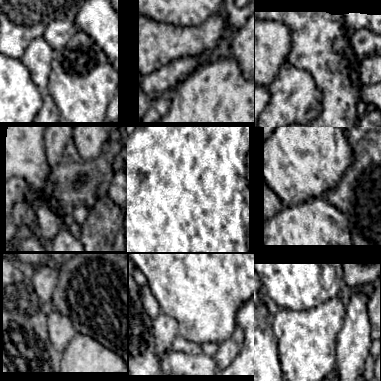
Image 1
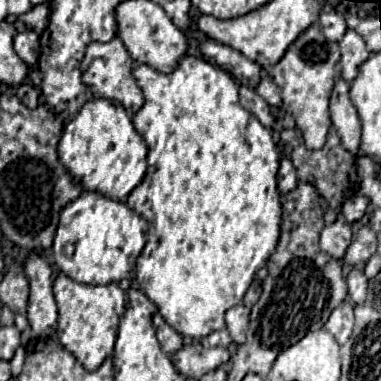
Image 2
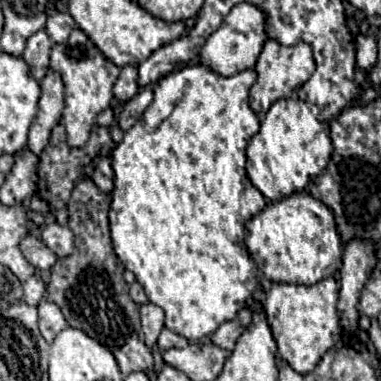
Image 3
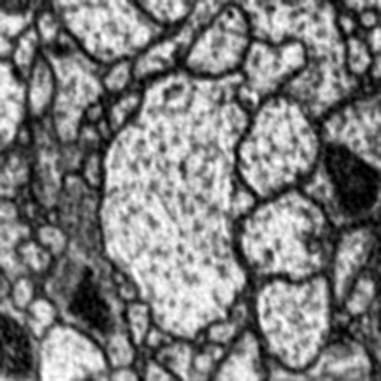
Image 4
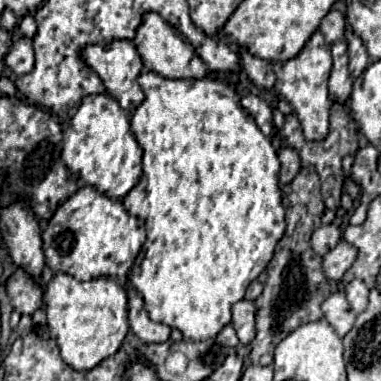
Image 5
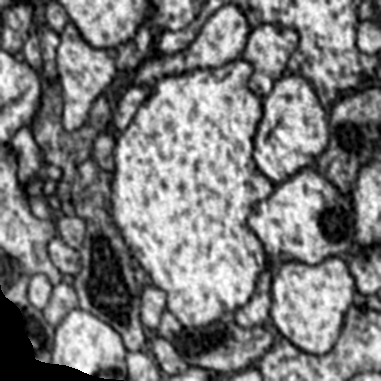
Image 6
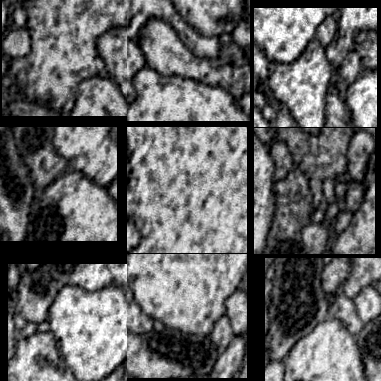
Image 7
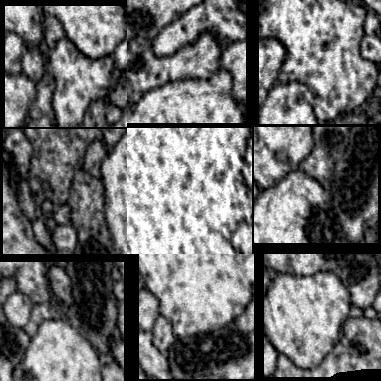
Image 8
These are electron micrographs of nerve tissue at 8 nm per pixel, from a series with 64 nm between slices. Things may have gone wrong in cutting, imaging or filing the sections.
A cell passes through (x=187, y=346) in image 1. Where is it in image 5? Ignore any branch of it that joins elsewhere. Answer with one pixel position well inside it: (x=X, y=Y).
(x=226, y=338)

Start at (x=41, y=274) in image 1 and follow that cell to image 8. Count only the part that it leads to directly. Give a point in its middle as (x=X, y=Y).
(x=18, y=307)

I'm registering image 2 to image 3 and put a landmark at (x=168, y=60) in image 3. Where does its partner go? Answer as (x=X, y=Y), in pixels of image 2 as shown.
(x=223, y=59)

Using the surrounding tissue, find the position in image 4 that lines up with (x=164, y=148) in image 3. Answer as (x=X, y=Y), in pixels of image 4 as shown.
(x=153, y=147)

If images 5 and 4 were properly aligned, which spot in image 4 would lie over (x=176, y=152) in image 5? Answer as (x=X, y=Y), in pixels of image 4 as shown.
(x=204, y=152)

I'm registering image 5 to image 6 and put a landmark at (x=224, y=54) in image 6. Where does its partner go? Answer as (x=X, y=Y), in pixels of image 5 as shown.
(x=165, y=68)

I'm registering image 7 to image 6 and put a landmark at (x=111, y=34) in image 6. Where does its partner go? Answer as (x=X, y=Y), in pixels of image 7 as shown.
(x=273, y=51)

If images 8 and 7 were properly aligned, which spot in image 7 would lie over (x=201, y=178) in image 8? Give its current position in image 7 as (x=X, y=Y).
(x=169, y=176)

